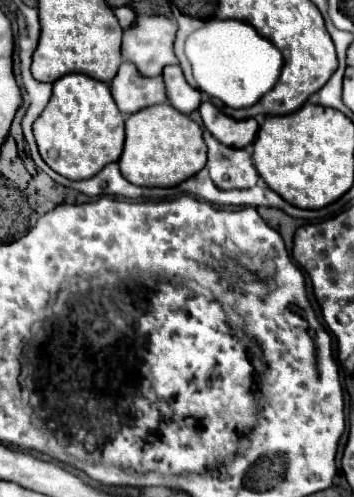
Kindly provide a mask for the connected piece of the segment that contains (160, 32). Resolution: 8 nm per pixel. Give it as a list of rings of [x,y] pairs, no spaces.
[[[139,16],[137,24],[123,32],[121,54],[125,60],[131,60],[139,68],[139,72],[143,72],[143,76],[157,76],[167,64],[177,64],[177,56],[173,52],[175,32],[175,20],[169,20],[165,16]]]

